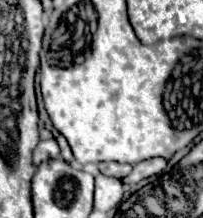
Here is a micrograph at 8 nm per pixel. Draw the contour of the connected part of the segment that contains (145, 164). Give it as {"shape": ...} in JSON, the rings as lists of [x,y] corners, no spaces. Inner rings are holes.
{"shape":[[[155,157],[155,159],[149,159],[149,161],[141,161],[141,163],[133,165],[133,171],[129,173],[129,181],[127,181],[127,177],[121,179],[121,181],[123,181],[123,183],[131,183],[131,181],[137,183],[137,181],[141,181],[141,179],[145,179],[145,177],[159,175],[159,173],[163,173],[165,165],[167,165],[167,161],[161,159],[161,157]]]}

